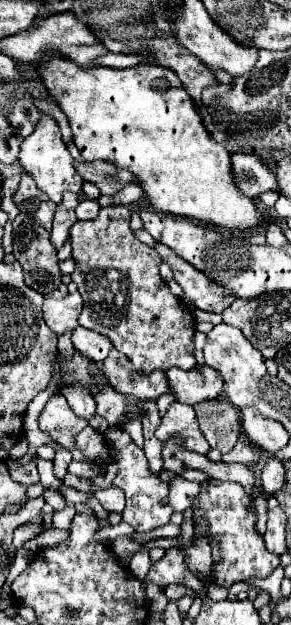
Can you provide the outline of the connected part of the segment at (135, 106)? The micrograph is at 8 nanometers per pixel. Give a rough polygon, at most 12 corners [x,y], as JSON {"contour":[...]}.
{"contour":[[164,66],[42,80],[84,160],[156,212],[256,230],[230,152]]}

